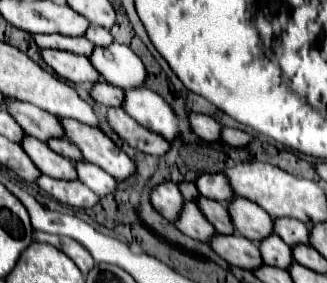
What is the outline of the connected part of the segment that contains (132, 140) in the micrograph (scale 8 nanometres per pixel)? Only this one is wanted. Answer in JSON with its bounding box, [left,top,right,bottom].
[108,108,170,156]

